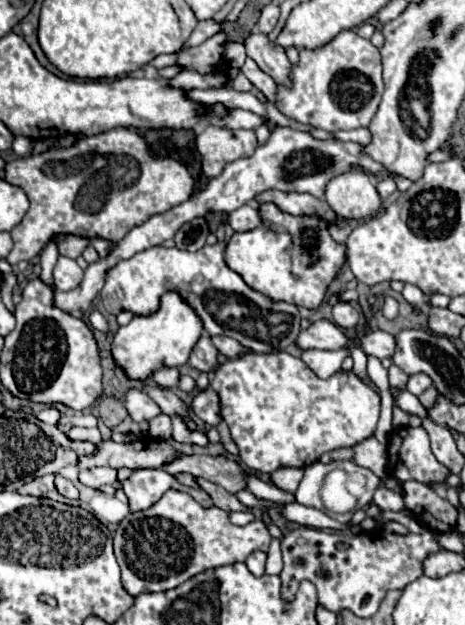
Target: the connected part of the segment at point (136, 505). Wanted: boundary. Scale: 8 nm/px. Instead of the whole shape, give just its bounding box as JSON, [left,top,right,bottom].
[124,469,212,511]

